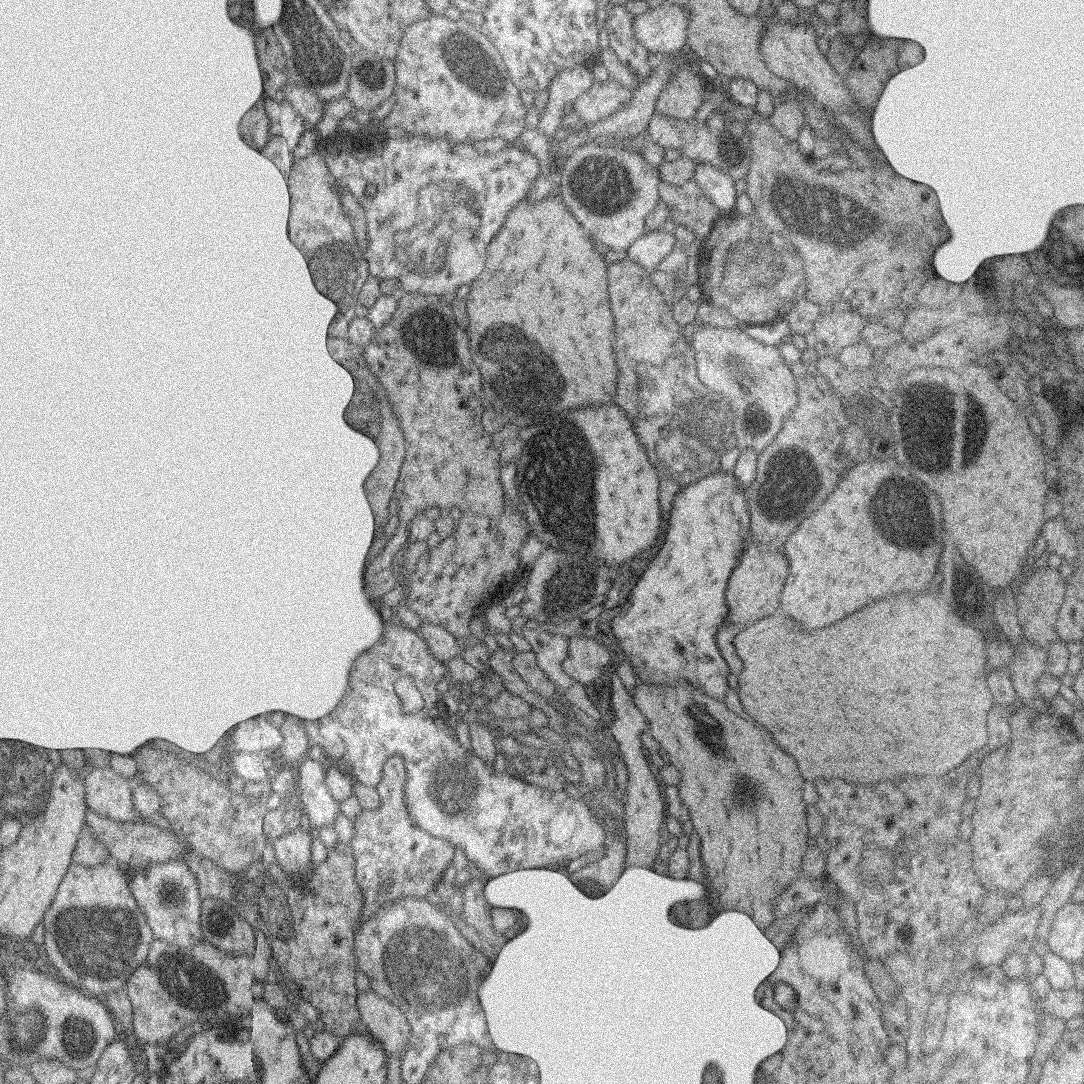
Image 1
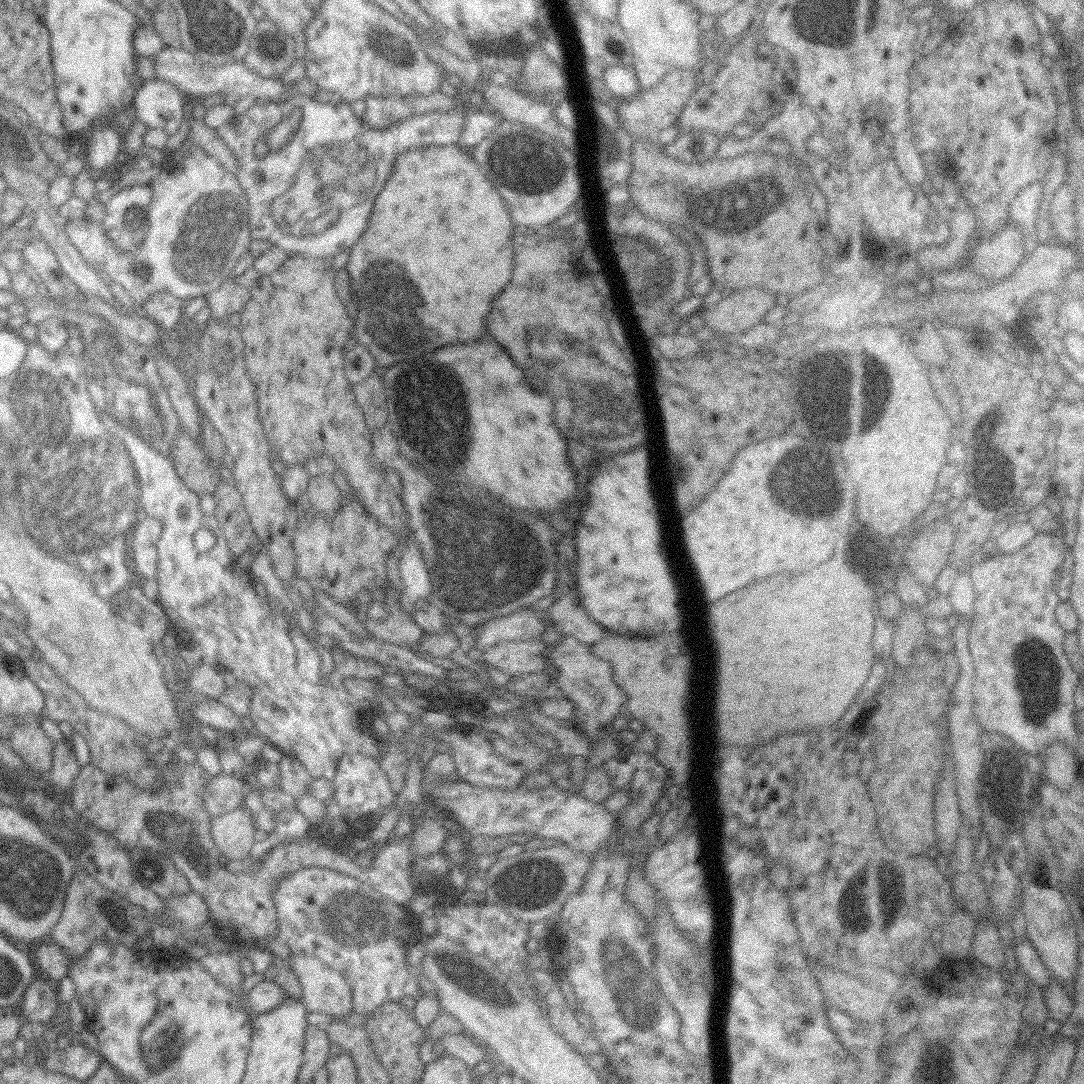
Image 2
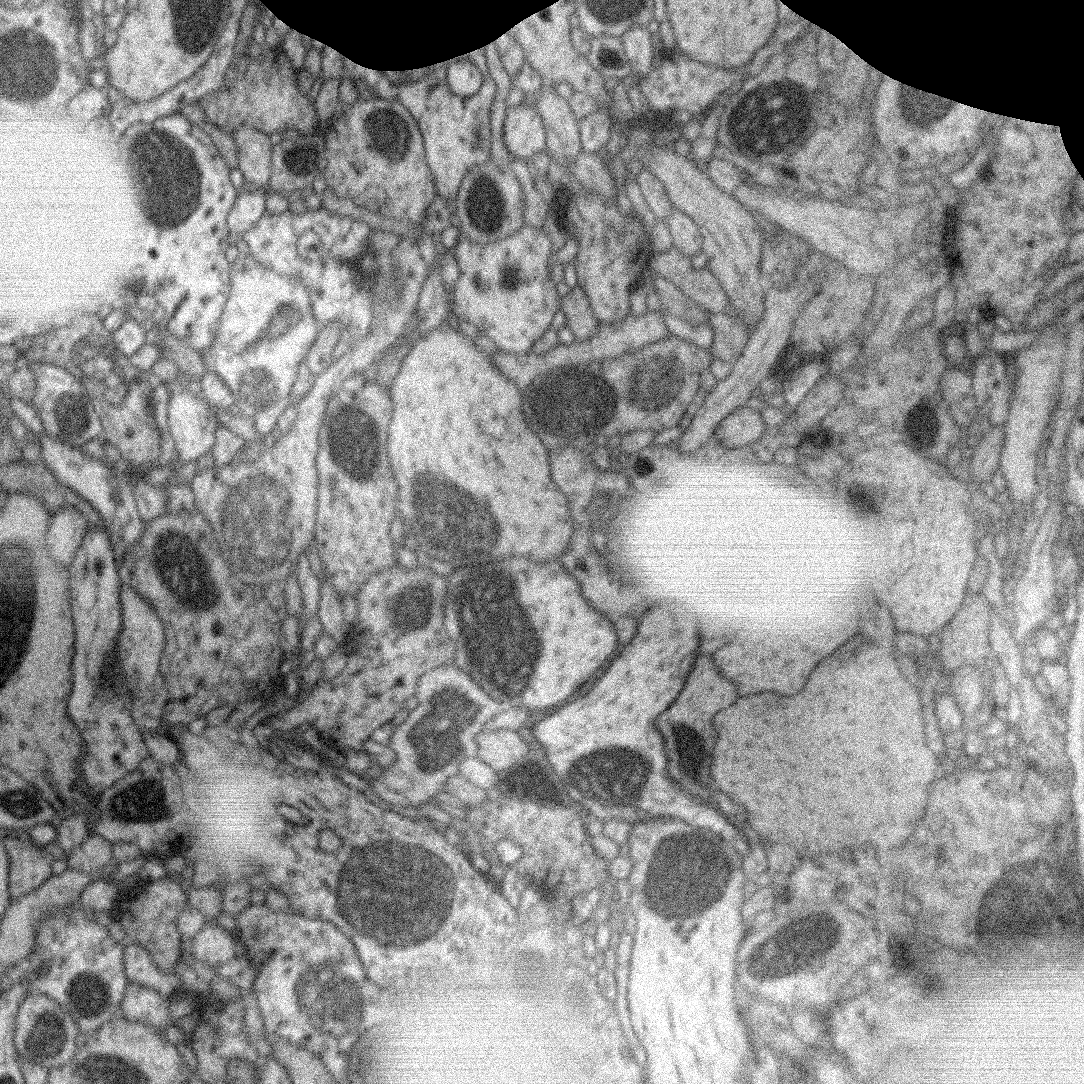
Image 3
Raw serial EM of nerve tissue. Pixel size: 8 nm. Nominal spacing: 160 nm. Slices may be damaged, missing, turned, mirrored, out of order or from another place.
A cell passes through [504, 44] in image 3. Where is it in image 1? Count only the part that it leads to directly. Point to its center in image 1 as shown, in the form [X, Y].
[632, 54]

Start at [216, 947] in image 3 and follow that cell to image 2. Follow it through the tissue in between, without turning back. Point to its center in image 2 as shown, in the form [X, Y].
[234, 831]

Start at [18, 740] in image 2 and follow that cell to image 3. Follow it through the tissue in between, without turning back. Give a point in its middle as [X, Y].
[29, 870]

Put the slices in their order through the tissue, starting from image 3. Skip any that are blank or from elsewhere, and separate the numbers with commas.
3, 1, 2

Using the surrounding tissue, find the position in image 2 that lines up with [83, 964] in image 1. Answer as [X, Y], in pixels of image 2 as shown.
[8, 898]

